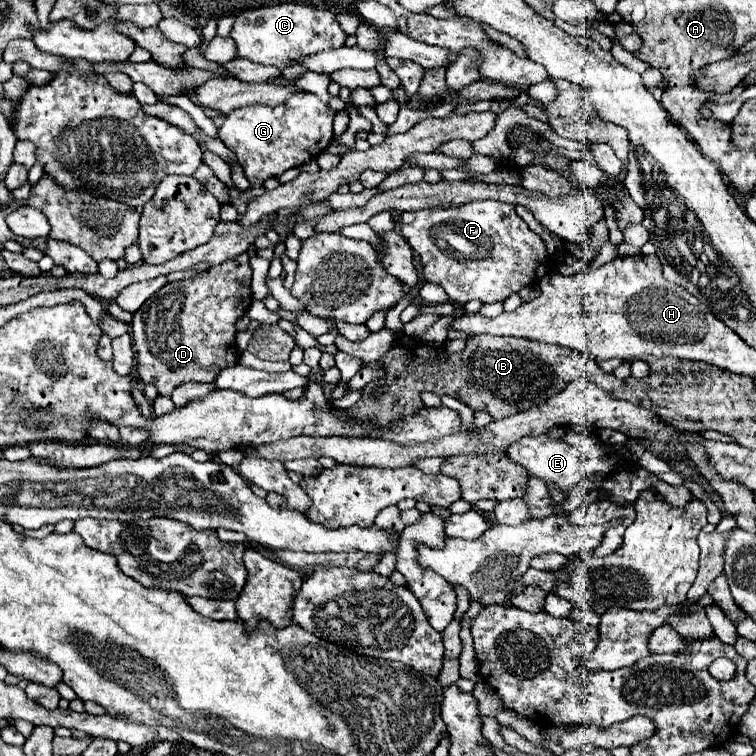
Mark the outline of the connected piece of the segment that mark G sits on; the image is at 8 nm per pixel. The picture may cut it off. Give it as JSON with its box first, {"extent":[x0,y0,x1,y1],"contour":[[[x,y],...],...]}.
{"extent":[218,92,334,186],"contour":[[[302,92],[300,96],[288,98],[280,108],[254,104],[232,110],[220,126],[218,136],[238,156],[252,186],[262,186],[266,178],[276,178],[322,154],[332,142],[332,122],[334,110],[324,106],[314,94]]]}

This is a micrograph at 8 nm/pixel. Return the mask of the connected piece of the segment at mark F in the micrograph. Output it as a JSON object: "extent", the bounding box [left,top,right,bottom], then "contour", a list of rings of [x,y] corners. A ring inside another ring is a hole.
{"extent":[400,200,550,304],"contour":[[[474,200],[456,208],[402,212],[400,230],[420,256],[424,280],[442,286],[450,300],[458,304],[468,300],[504,302],[510,294],[538,284],[550,272],[544,240],[506,202]]]}

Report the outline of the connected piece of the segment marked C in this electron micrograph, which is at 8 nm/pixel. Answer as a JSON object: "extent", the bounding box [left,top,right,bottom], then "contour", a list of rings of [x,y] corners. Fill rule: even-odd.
{"extent":[232,2,348,70],"contour":[[[282,2],[240,12],[232,28],[232,38],[238,46],[240,58],[248,58],[258,64],[270,64],[284,70],[290,64],[304,60],[306,56],[344,46],[348,36],[330,10],[312,8],[298,2]]]}

